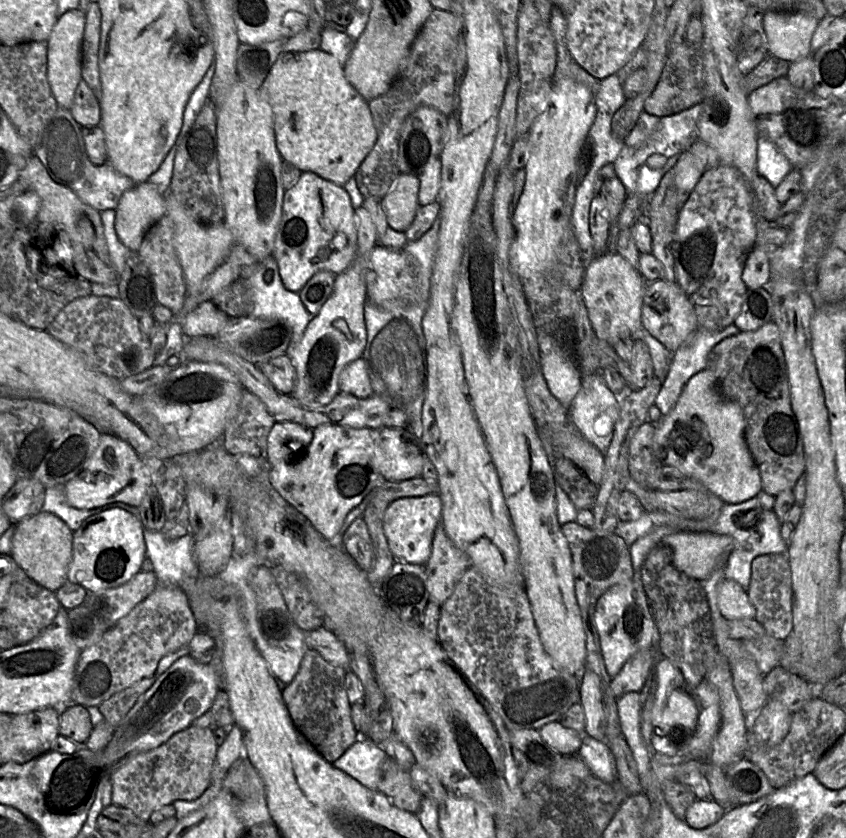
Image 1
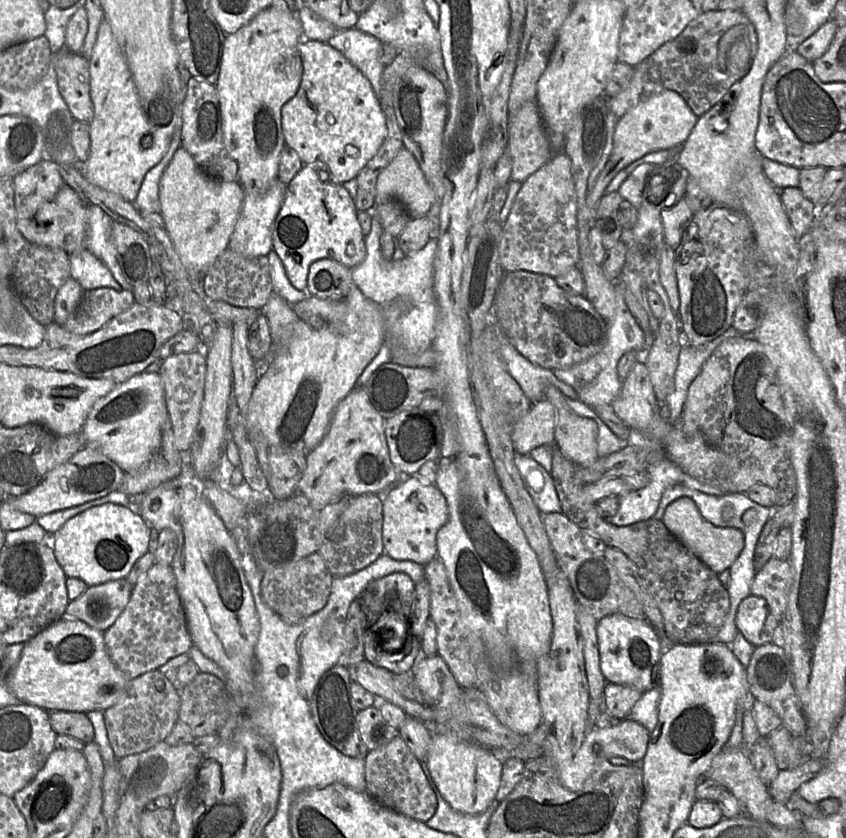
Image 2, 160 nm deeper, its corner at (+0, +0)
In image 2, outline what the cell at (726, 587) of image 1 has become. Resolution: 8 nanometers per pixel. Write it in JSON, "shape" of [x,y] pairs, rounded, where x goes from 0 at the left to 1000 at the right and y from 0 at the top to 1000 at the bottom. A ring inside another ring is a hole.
{"shape":[[[885,710],[878,715],[869,743],[872,754],[892,772],[920,765],[922,742],[910,732],[901,712]]]}

